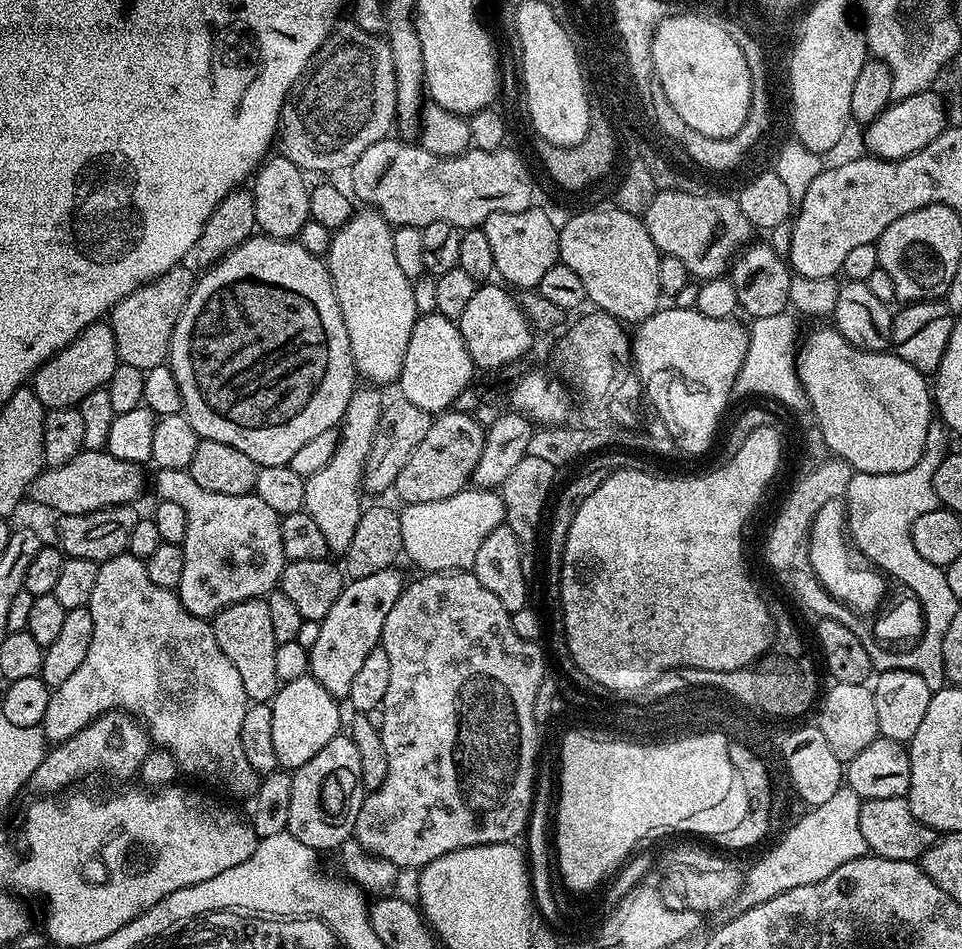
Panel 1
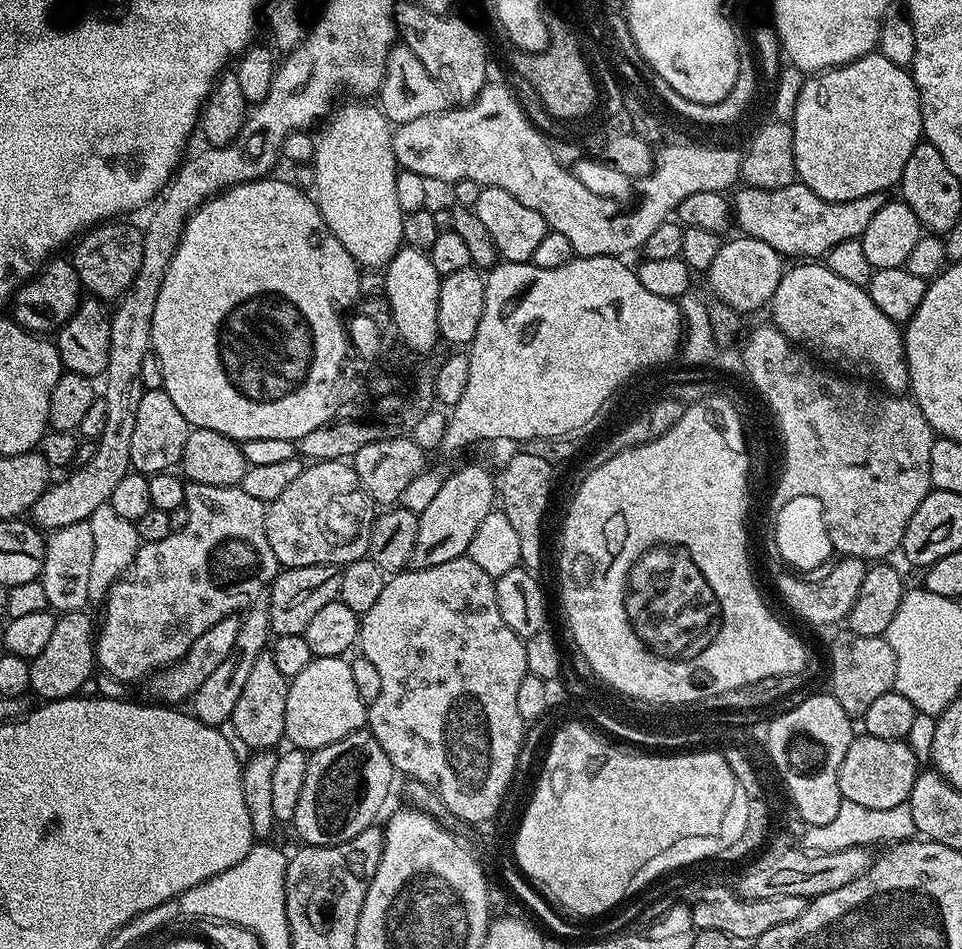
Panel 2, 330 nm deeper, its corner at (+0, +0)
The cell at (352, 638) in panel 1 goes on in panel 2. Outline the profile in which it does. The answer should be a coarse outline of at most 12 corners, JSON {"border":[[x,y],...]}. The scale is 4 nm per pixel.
{"border":[[484,464],[445,475],[411,567],[465,555],[498,500]]}

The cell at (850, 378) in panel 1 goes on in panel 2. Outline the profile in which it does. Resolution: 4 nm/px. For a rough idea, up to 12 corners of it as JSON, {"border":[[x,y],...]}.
{"border":[[827,263],[789,267],[770,320],[841,373],[907,393],[901,325]]}

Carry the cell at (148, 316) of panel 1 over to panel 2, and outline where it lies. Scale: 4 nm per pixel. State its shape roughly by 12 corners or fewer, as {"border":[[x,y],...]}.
{"border":[[105,222],[71,245],[80,283],[115,302],[142,266],[143,231]]}

